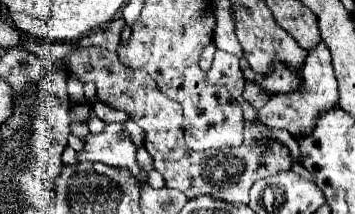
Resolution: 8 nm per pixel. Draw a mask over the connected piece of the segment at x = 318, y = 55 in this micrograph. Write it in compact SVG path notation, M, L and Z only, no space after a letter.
M324 42L308 50L308 56L302 66L302 78L304 78L304 90L300 96L280 96L272 98L264 108L258 110L258 122L270 128L286 128L294 138L300 134L306 134L312 130L312 122L316 120L316 114L330 110L338 102L338 84L332 70L332 56Z

